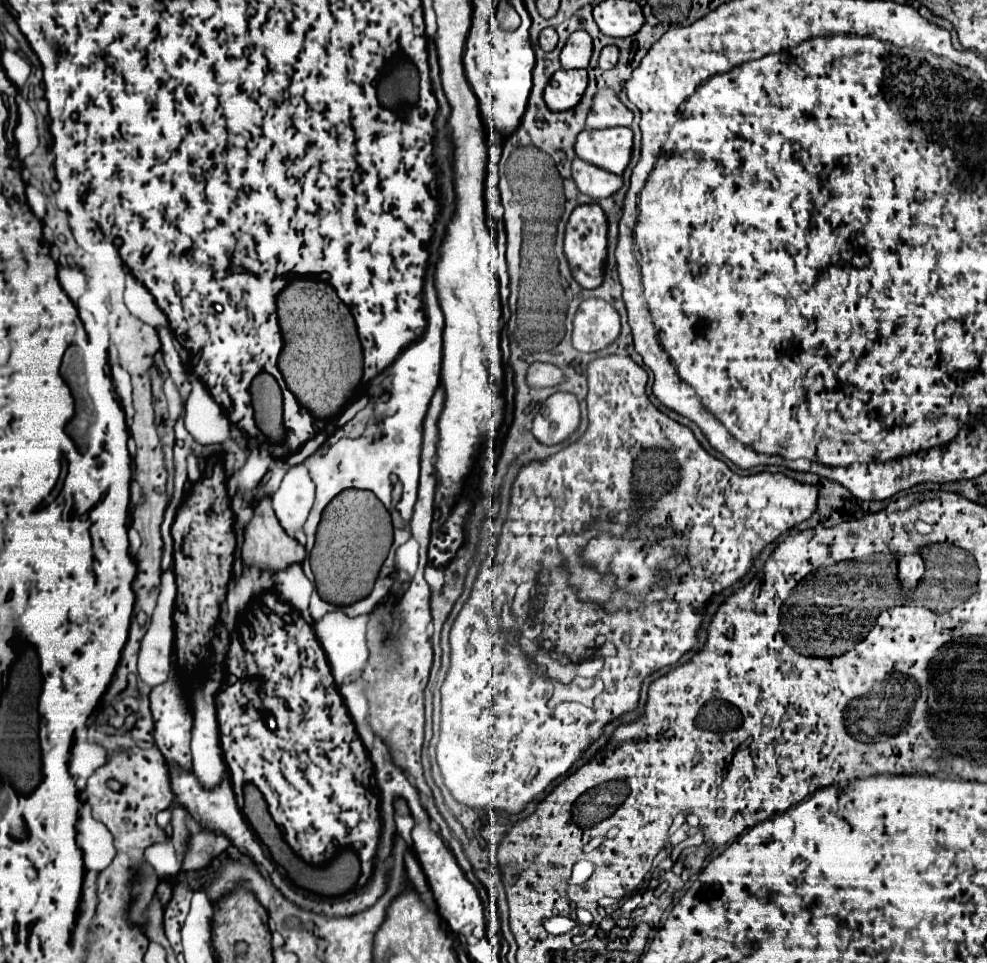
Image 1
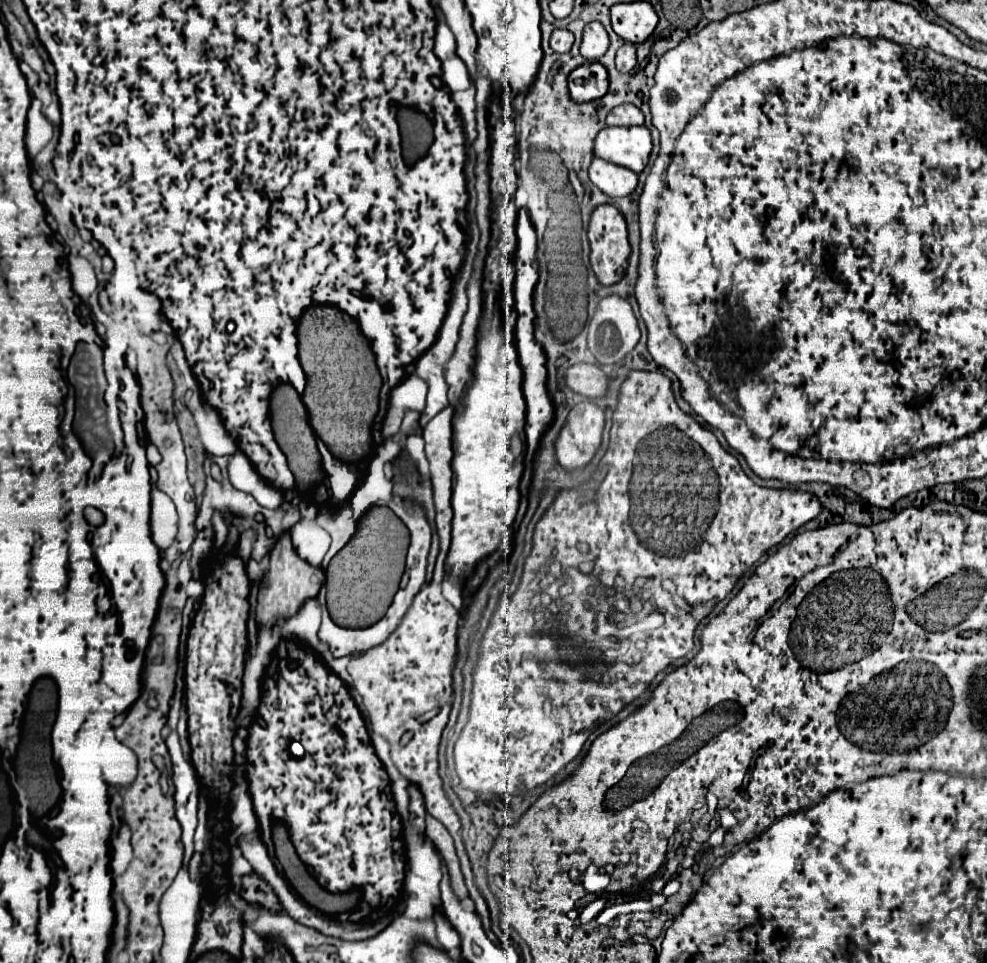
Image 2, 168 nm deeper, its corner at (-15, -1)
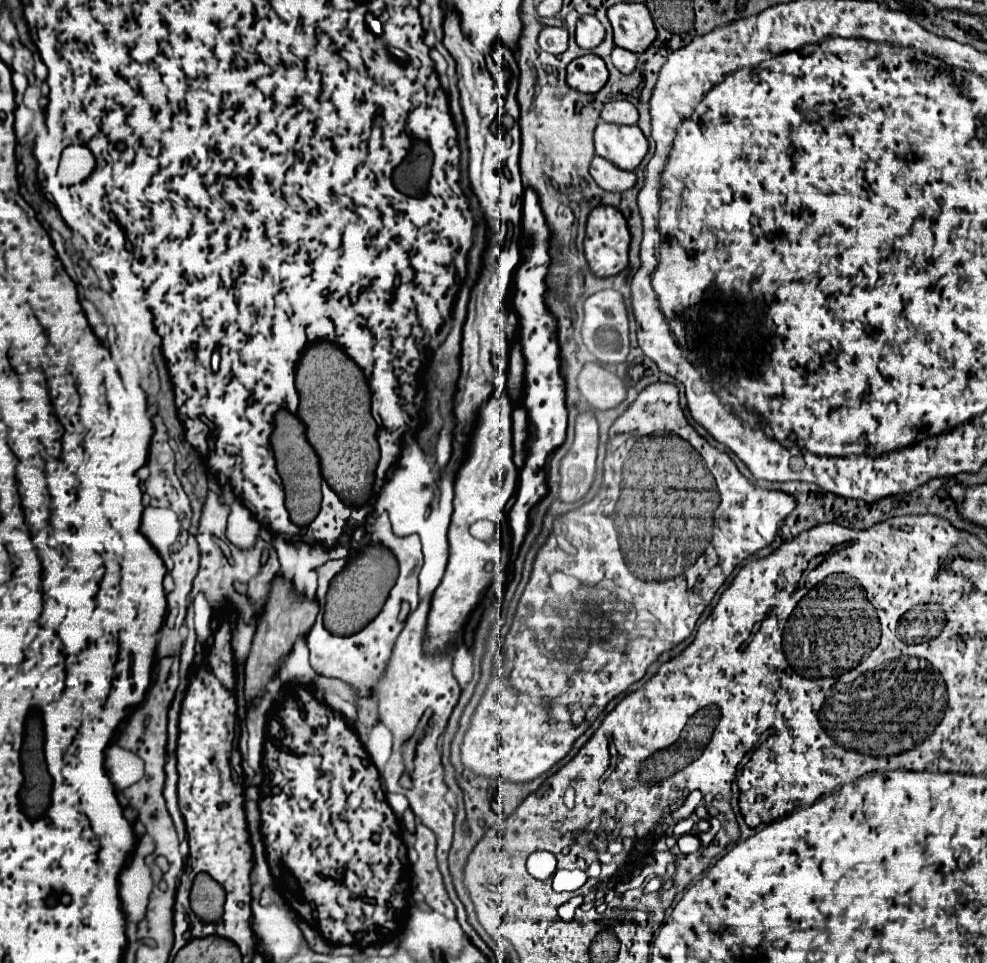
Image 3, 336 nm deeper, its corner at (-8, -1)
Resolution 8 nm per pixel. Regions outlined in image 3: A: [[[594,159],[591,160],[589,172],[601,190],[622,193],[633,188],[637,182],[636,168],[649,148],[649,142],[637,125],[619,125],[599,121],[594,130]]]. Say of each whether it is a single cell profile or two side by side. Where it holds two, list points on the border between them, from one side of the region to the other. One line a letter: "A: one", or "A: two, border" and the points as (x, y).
A: two, border (595, 155), (597, 154), (611, 161), (622, 169), (633, 171)

